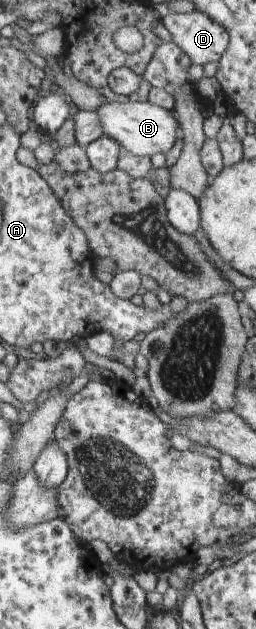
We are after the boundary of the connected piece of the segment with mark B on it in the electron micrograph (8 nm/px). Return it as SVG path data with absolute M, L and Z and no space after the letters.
M149 100L141 102L105 102L96 110L102 121L103 136L116 140L120 146L139 157L151 157L156 154L168 154L176 139L180 137L178 120L172 111L153 105Z

